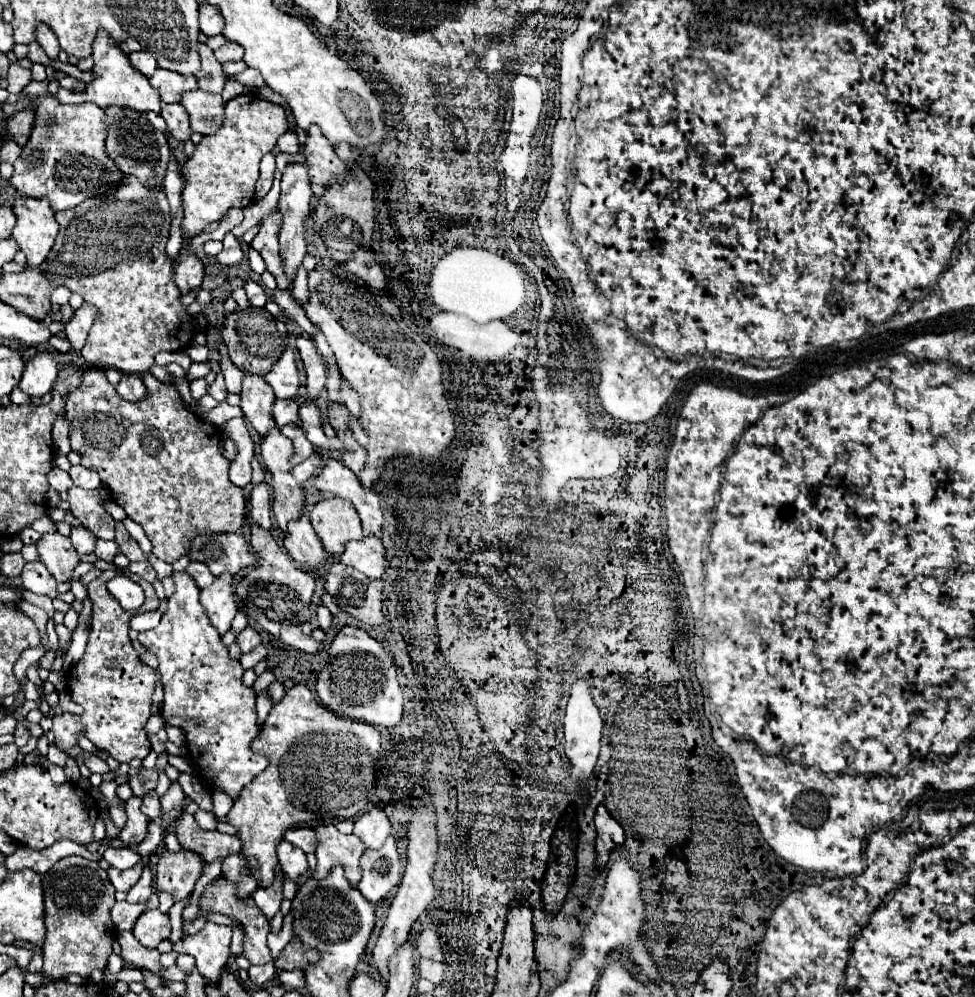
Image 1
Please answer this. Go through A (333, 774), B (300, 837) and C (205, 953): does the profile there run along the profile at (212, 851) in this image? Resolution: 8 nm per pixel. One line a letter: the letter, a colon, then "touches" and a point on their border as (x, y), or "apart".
A: touches (240, 843)
B: apart
C: apart

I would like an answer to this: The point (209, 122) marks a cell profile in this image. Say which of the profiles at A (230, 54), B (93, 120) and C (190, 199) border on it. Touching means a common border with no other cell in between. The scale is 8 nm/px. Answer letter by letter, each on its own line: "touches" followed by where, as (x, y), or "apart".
A: apart
B: apart
C: touches (221, 123)

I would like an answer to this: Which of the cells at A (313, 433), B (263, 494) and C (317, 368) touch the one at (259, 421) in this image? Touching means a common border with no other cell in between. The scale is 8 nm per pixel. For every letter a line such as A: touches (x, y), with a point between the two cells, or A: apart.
A: apart
B: apart
C: apart

